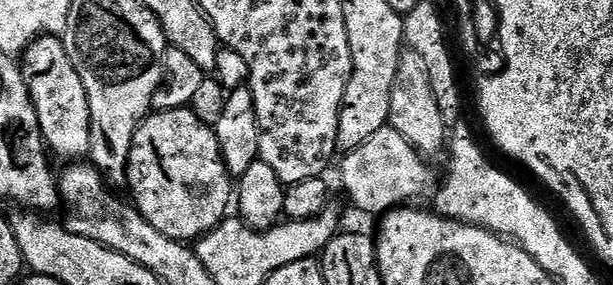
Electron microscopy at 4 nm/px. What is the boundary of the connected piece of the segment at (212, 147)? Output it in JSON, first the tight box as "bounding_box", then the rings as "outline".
{"bounding_box":[126,107,232,241],"outline":[[[185,107],[176,109],[175,111],[154,111],[142,120],[142,125],[139,127],[136,137],[132,141],[132,153],[128,157],[128,169],[126,170],[126,182],[128,191],[134,194],[132,198],[133,206],[137,207],[138,212],[147,219],[149,223],[155,227],[160,233],[164,233],[170,239],[179,241],[197,241],[210,232],[213,227],[219,227],[222,220],[227,218],[229,209],[232,207],[232,176],[227,171],[222,154],[220,153],[220,145],[218,138],[214,132],[214,128],[208,126],[204,121],[200,121],[200,117],[196,117],[196,113]]]}

